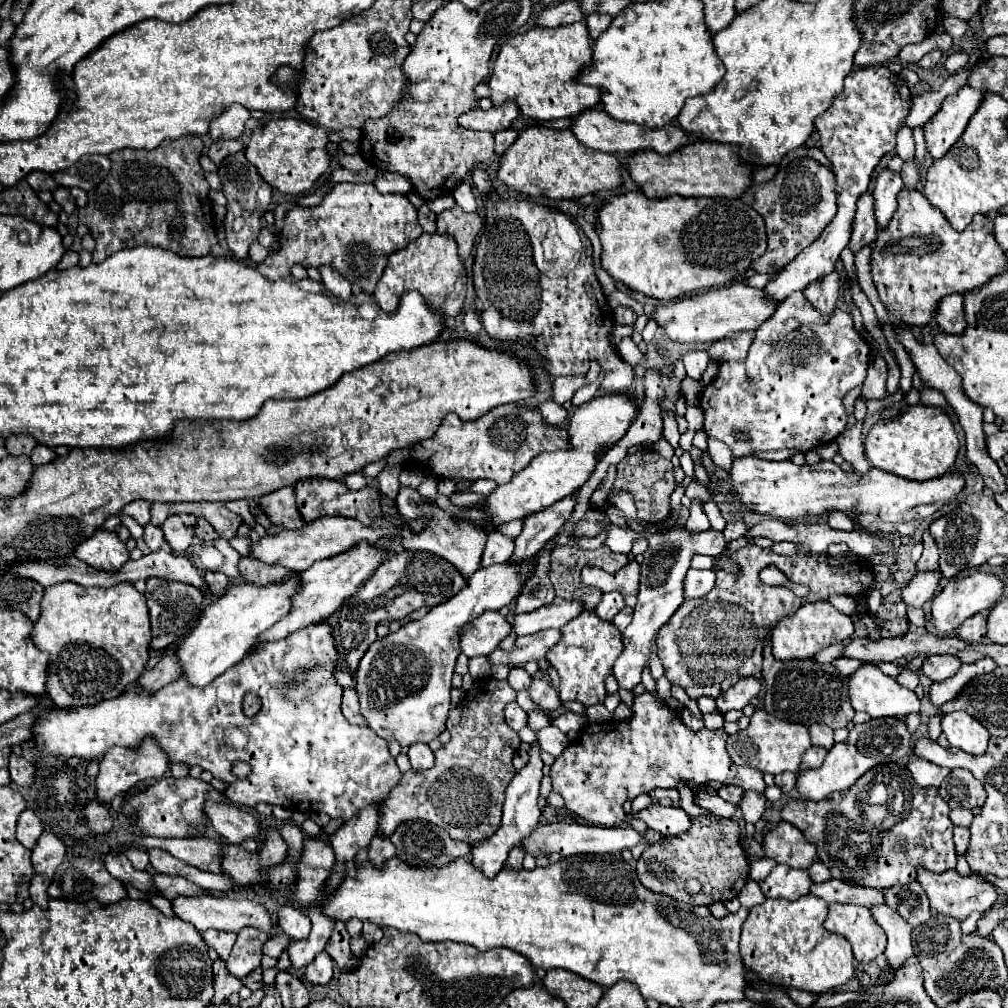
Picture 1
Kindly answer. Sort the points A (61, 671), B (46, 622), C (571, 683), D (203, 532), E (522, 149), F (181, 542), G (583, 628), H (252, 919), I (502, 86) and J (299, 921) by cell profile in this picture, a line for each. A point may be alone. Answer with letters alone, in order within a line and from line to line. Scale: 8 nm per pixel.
A B
C G
D
E
F
H
I
J

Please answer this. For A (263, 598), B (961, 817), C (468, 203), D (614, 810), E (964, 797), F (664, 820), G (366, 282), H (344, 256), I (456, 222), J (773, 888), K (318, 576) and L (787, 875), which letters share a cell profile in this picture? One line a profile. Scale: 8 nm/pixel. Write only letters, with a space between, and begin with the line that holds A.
A
B
C
D
E
F
G H
I
J L
K

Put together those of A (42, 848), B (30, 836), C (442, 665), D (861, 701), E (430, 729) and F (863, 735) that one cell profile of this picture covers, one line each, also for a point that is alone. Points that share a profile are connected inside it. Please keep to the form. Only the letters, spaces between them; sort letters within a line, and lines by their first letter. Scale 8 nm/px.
A
B
C E
D
F

